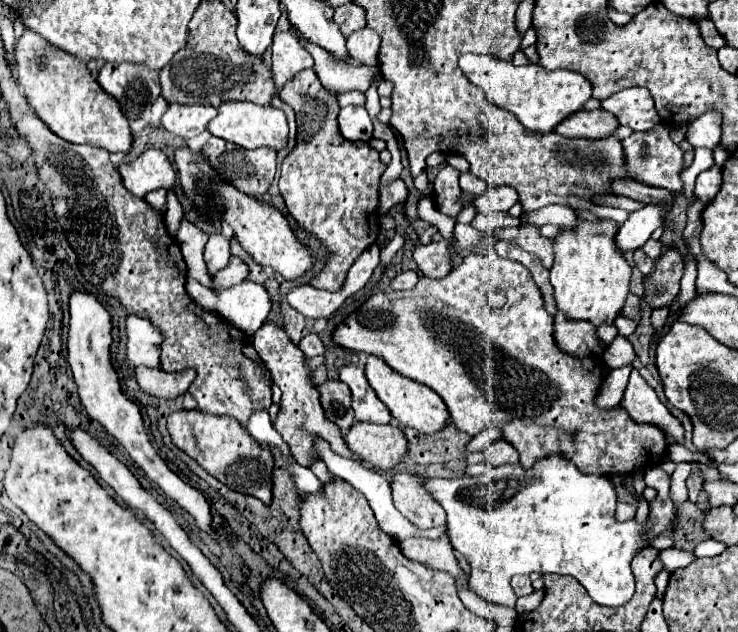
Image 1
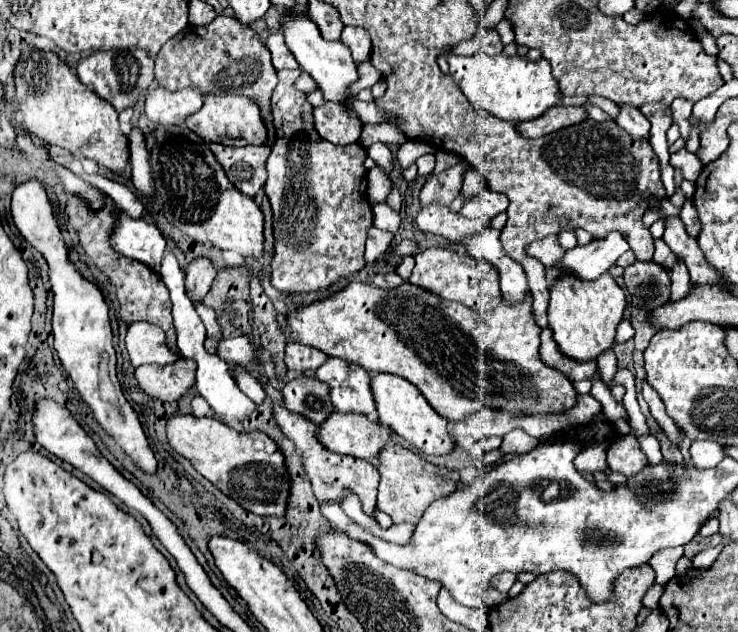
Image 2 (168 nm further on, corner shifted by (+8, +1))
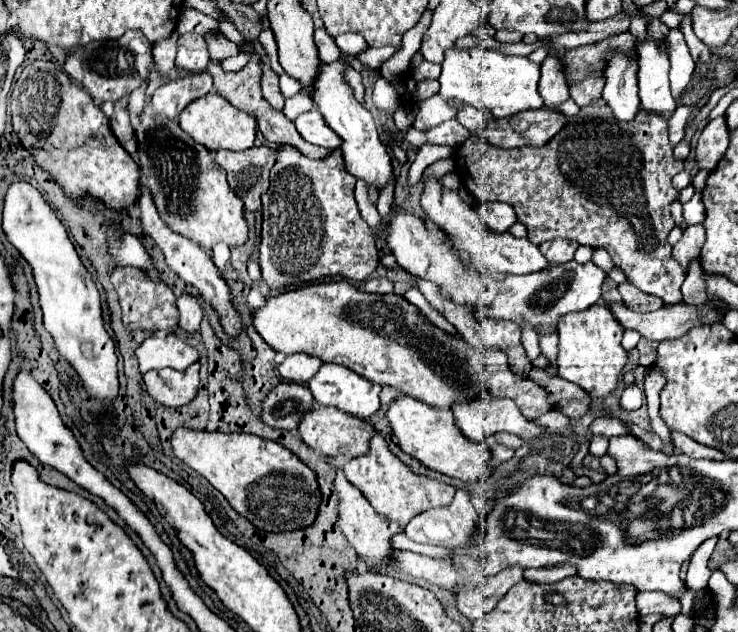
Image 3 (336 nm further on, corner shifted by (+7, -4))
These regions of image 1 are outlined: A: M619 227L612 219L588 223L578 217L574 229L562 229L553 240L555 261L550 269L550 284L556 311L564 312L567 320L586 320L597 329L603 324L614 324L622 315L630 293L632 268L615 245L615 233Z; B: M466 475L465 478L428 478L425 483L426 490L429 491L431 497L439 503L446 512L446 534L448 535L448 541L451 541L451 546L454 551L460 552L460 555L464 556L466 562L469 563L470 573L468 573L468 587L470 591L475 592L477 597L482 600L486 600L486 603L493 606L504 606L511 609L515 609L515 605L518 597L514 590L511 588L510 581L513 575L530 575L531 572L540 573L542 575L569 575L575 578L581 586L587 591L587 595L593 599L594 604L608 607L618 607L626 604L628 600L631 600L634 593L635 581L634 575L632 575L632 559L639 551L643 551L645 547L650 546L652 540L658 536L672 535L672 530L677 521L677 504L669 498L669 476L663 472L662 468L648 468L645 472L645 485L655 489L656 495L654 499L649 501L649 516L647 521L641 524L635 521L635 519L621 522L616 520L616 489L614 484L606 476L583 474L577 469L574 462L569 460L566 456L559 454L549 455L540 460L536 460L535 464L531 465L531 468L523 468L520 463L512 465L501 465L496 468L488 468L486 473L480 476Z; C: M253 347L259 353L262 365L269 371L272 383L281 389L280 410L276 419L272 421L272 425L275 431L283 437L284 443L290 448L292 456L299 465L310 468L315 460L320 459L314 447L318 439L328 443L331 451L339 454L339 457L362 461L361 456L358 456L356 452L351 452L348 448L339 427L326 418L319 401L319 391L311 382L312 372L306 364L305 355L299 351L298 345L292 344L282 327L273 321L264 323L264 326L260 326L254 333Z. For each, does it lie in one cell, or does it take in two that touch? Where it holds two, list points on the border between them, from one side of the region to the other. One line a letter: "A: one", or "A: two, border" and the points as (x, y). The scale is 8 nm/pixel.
A: one
B: one
C: one

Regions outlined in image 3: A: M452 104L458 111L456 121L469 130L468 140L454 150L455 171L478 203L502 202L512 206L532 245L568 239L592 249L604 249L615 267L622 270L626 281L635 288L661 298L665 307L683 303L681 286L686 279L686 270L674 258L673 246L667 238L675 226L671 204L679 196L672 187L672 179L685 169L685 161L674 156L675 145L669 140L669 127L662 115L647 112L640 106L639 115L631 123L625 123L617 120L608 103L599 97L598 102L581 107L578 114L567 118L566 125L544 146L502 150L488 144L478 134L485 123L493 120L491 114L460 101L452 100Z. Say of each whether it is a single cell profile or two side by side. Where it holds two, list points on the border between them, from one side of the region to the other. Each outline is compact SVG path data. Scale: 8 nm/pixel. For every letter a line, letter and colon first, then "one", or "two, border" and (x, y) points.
A: one

